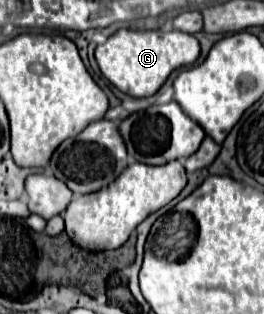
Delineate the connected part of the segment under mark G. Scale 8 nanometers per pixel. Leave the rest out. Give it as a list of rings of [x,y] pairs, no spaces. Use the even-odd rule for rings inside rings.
[[[118,30],[112,34],[104,44],[96,48],[96,62],[100,66],[100,72],[124,94],[134,98],[154,96],[160,86],[166,82],[166,78],[182,68],[190,66],[200,56],[200,44],[194,36],[178,30]]]

